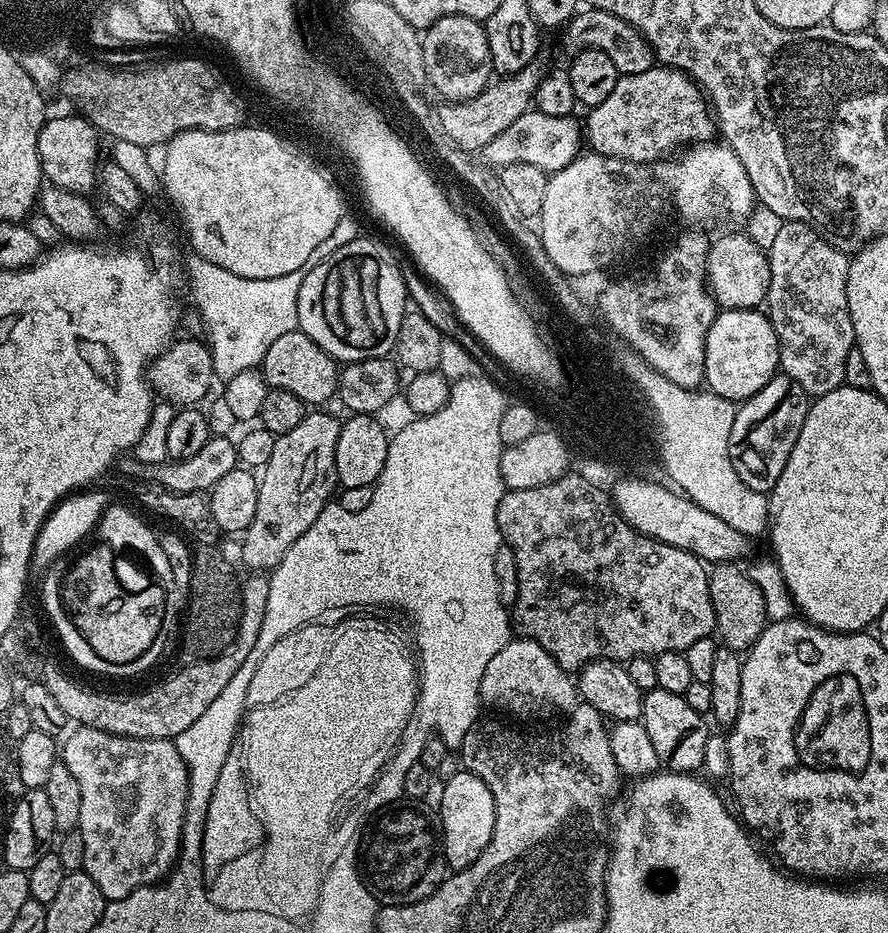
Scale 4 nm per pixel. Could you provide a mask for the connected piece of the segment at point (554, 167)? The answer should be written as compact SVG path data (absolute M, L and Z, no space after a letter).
M535 110L524 112L522 118L516 119L508 129L502 130L502 134L498 134L498 138L494 138L494 142L482 149L483 159L497 169L526 162L549 174L562 170L582 152L582 124L576 119L575 115L553 118L551 114Z

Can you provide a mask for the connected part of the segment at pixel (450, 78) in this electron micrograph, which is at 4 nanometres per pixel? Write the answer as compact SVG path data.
M447 16L438 22L434 22L422 36L424 49L423 71L428 71L428 80L436 87L436 92L448 102L457 100L469 100L483 92L488 87L494 76L492 59L490 58L490 46L484 33L484 24L478 20L471 20L465 16Z

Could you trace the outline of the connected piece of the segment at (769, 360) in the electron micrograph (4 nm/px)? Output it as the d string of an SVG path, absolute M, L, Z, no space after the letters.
M726 308L717 311L706 334L704 384L707 391L733 402L748 400L778 374L780 347L774 326L763 311L755 308Z

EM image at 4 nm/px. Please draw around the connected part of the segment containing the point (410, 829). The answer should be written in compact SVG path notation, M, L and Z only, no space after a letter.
M397 802L386 807L371 821L372 829L367 829L358 848L360 878L368 891L381 905L413 904L426 899L449 875L450 869L444 857L444 837L440 831L440 818L424 802Z

